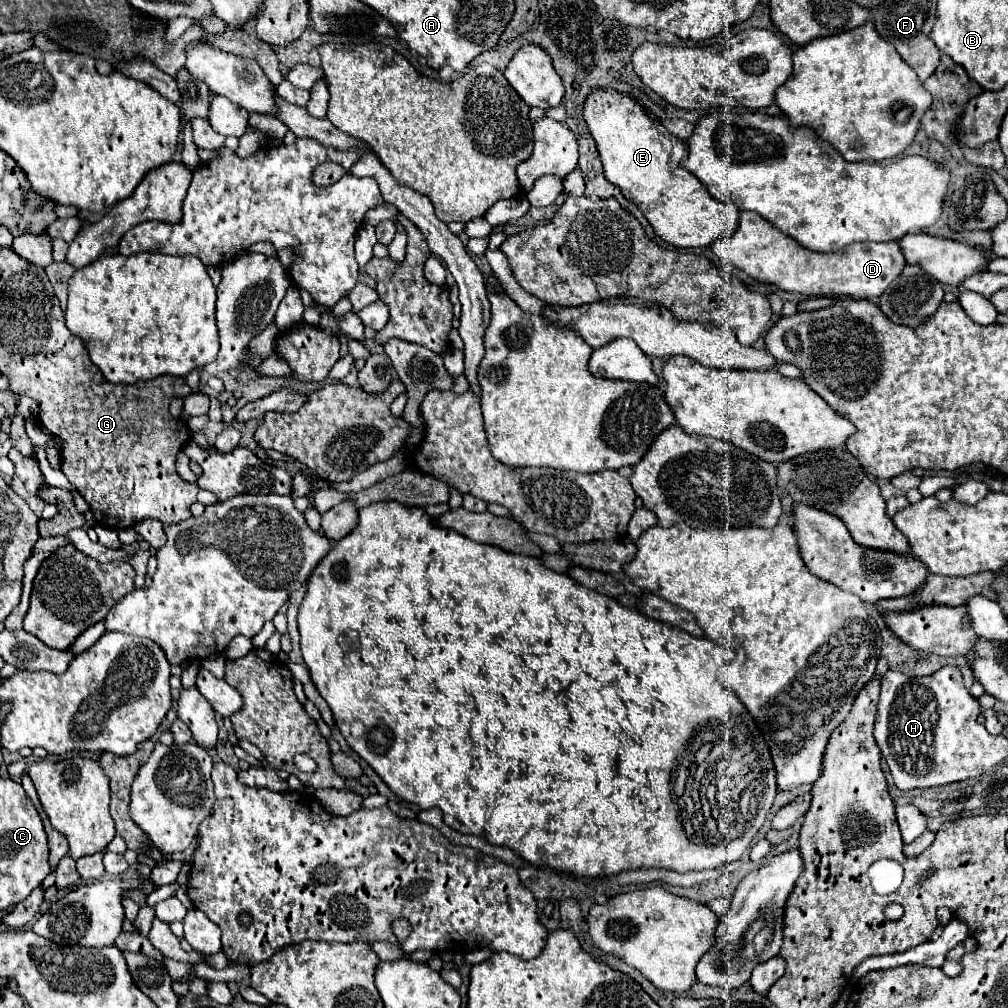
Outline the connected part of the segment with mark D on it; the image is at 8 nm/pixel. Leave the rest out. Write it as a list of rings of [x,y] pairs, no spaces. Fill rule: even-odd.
[[[743,211],[739,227],[731,235],[715,241],[713,251],[723,263],[745,271],[757,281],[809,297],[875,299],[883,295],[883,291],[903,273],[903,265],[907,265],[897,241],[853,243],[837,253],[807,251],[807,247],[799,247],[793,239],[783,235],[783,231],[771,227],[771,223],[753,211]]]

